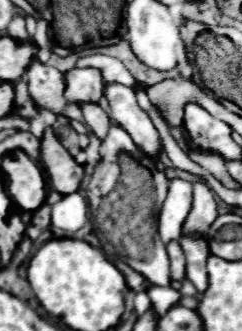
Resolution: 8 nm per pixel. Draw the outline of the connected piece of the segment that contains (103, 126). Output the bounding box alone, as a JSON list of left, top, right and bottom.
[81,103,111,141]

